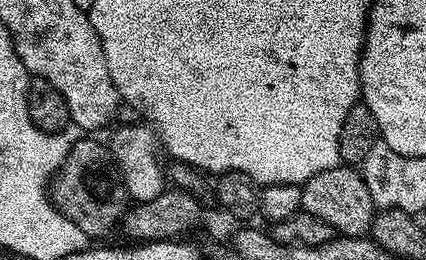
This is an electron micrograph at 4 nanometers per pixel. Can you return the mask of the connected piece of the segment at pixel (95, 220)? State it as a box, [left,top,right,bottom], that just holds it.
[50,136,130,240]

